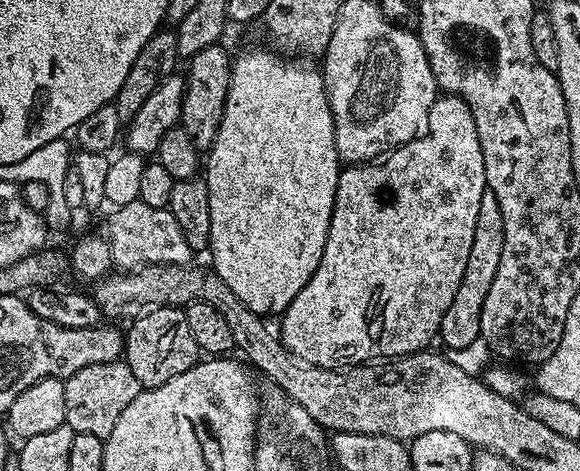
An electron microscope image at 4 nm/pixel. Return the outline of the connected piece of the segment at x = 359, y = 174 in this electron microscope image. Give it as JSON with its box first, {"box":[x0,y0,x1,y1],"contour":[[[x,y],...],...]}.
{"box":[281,96,488,369],"contour":[[[436,96],[433,107],[427,113],[427,124],[418,137],[391,150],[378,163],[351,163],[340,172],[329,235],[325,239],[321,263],[317,271],[313,271],[309,283],[301,287],[297,299],[293,299],[293,303],[289,303],[289,307],[281,314],[283,346],[305,363],[322,369],[345,369],[352,365],[365,365],[380,359],[404,357],[407,353],[426,350],[430,346],[427,344],[438,338],[441,319],[445,319],[445,311],[449,311],[449,303],[453,303],[453,295],[457,295],[457,287],[461,287],[465,263],[469,263],[469,251],[473,248],[477,210],[481,208],[481,195],[486,192],[488,187],[485,179],[485,155],[481,155],[481,139],[477,139],[477,123],[473,123],[469,107],[459,97]]]}

